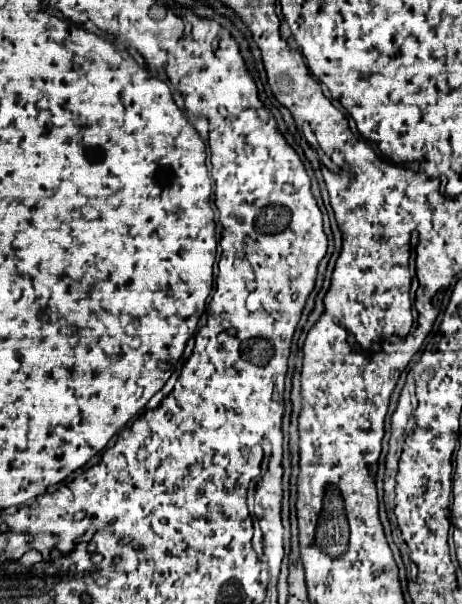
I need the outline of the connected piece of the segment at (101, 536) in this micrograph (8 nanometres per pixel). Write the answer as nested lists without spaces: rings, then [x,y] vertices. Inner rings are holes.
[[[97,531],[92,541],[97,543],[97,552],[103,554],[104,557],[116,559],[120,557],[120,539],[118,537],[110,537],[106,531]]]

